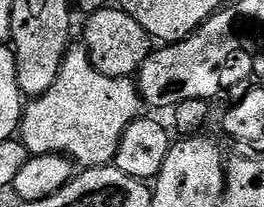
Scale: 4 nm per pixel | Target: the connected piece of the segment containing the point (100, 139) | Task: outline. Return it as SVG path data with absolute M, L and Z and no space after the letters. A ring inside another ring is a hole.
M72 43L58 79L54 79L54 87L23 106L18 140L33 157L63 153L80 167L111 166L126 127L141 115L142 98L137 82L132 77L102 75L92 65L88 46Z

